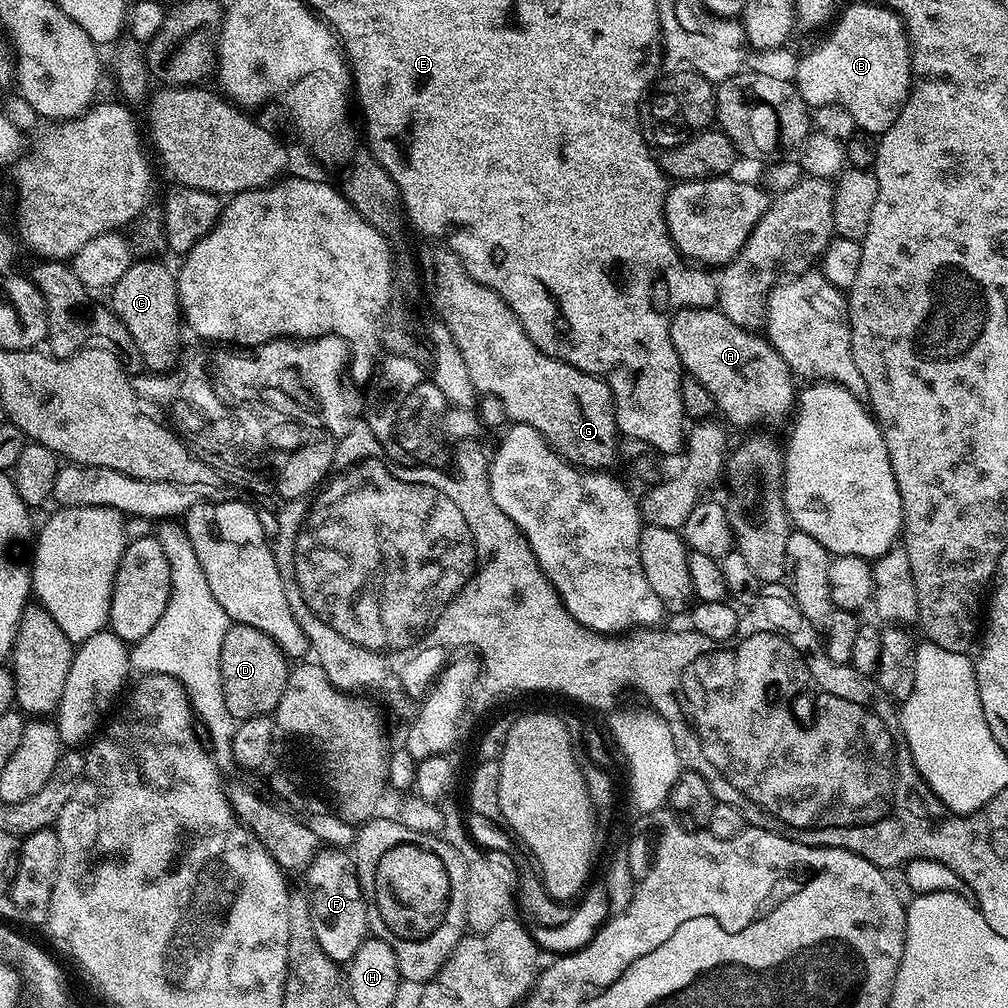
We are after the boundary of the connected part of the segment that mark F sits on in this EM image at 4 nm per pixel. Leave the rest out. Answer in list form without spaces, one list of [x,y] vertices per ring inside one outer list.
[[[321,847],[306,869],[310,893],[310,914],[314,922],[314,934],[322,950],[330,954],[337,964],[347,965],[358,954],[358,946],[369,939],[368,907],[364,904],[364,892],[356,873],[356,861],[340,848]]]

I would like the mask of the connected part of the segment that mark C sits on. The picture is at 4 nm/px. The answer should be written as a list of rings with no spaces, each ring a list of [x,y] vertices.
[[[135,261],[110,290],[110,307],[134,338],[149,373],[171,373],[177,367],[182,336],[182,313],[175,273],[160,262]]]

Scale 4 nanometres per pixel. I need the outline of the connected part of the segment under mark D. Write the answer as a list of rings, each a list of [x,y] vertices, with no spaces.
[[[232,624],[226,638],[222,638],[220,665],[226,710],[237,722],[275,713],[282,690],[286,690],[290,661],[274,638],[262,634],[262,630],[254,630],[254,626]]]

